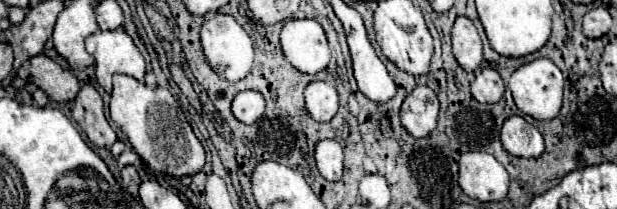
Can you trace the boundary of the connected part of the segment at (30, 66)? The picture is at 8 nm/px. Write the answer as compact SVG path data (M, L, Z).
M39 54L39 56L31 58L27 64L23 64L17 70L17 76L33 82L55 102L75 100L75 96L81 88L79 80L71 72L63 70L57 62L53 62L51 58L43 56L43 54Z

